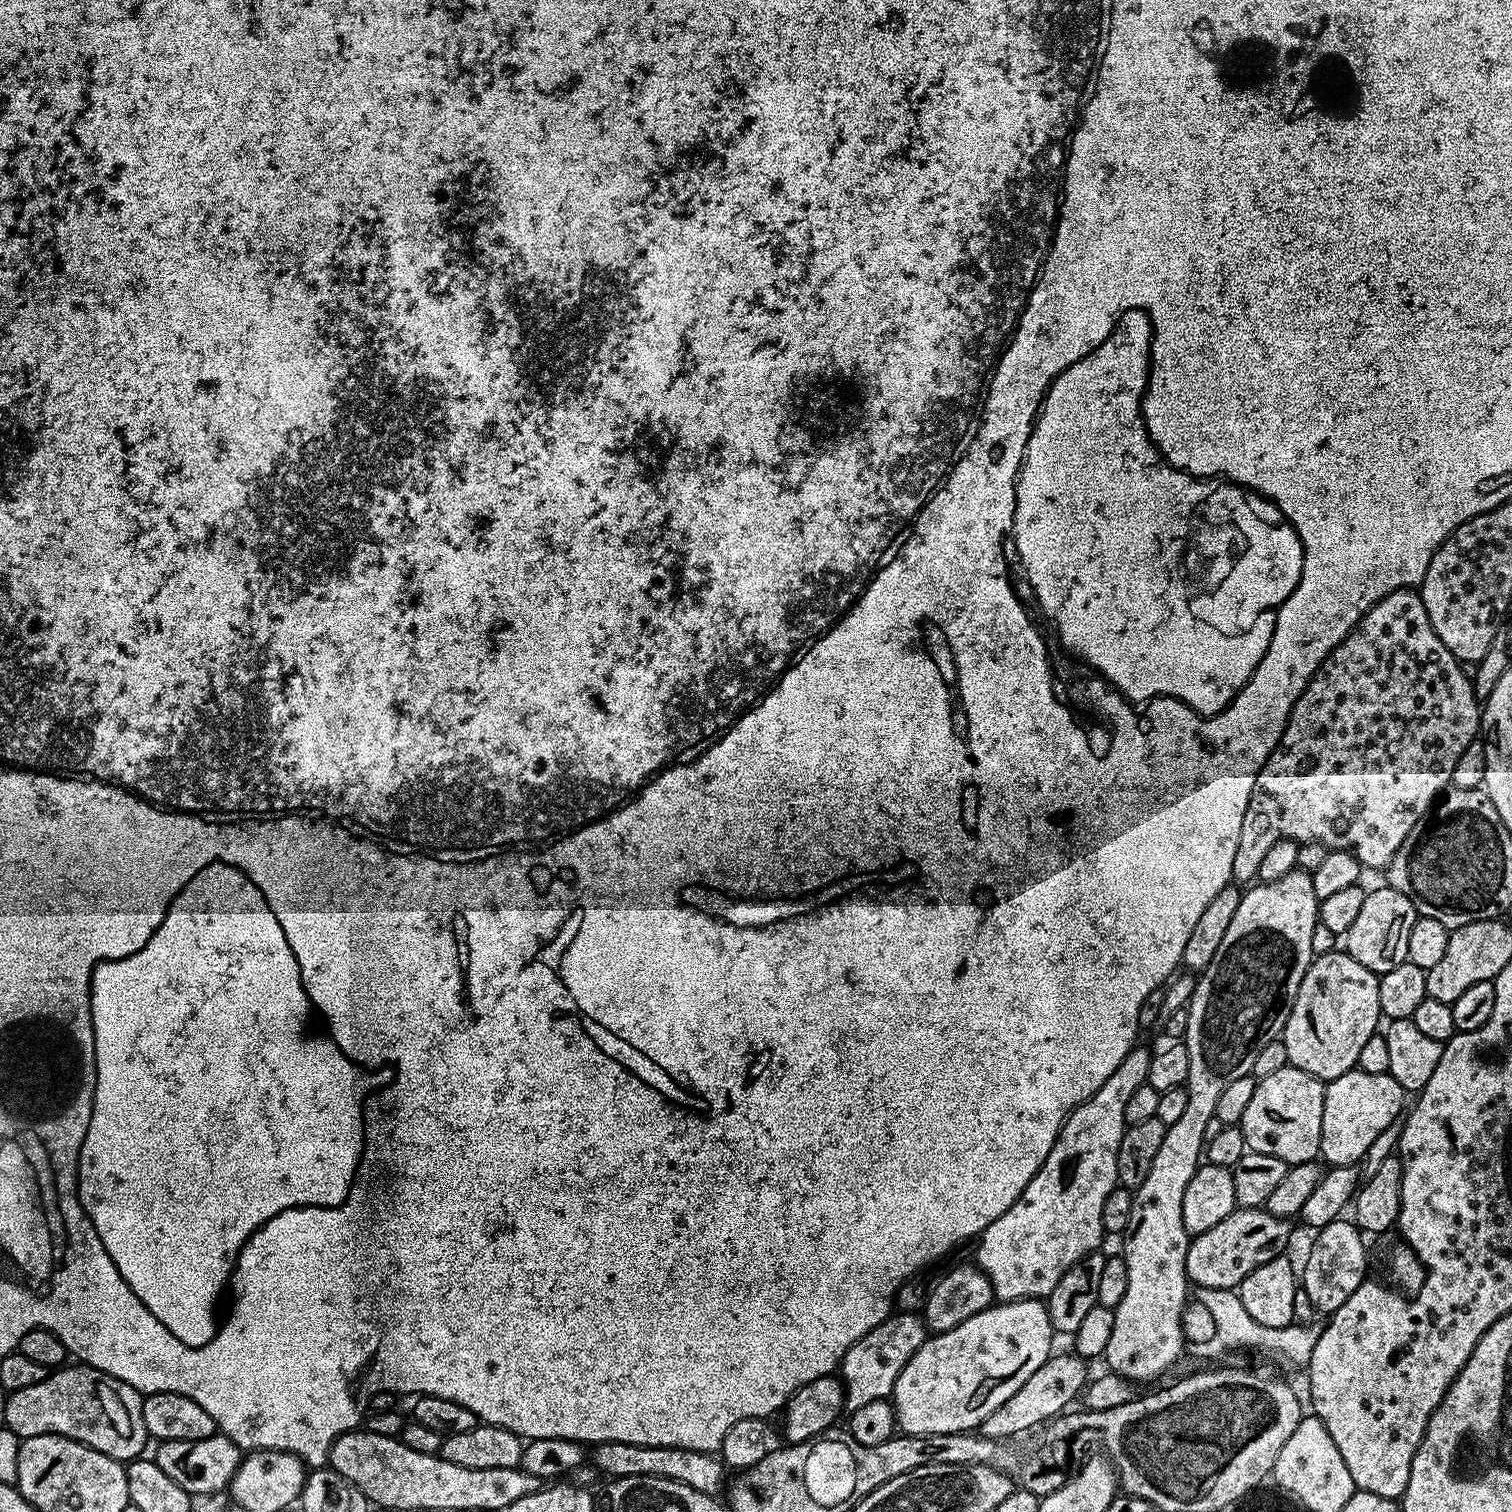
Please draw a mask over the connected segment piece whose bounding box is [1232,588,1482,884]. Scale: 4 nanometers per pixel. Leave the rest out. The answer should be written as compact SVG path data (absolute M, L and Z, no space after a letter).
M1399 588L1379 602L1357 622L1350 634L1333 652L1325 658L1320 669L1312 675L1312 681L1302 690L1298 702L1294 702L1294 710L1290 710L1290 718L1284 727L1278 746L1266 758L1258 778L1254 782L1254 790L1250 794L1250 802L1246 806L1246 815L1242 817L1242 835L1238 837L1238 854L1234 854L1232 877L1240 884L1251 883L1257 877L1258 866L1262 858L1276 842L1295 840L1297 844L1324 844L1329 850L1352 852L1360 865L1365 869L1387 869L1389 862L1398 854L1398 846L1406 842L1410 830L1428 813L1436 803L1441 792L1451 785L1451 775L1458 758L1465 752L1472 740L1477 739L1480 731L1482 715L1481 701L1477 700L1469 673L1463 672L1461 661L1457 660L1446 646L1442 646L1442 638L1434 634L1434 626L1430 626L1430 614L1426 614L1426 606L1422 602L1419 591L1411 588Z

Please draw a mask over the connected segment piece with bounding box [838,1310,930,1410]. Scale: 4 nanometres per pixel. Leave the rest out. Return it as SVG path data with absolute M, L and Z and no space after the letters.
M893 1311L874 1330L867 1332L840 1360L839 1379L844 1386L845 1409L855 1410L866 1406L866 1402L888 1400L898 1382L898 1374L918 1354L918 1350L928 1339L930 1333L924 1324L923 1315L916 1312Z

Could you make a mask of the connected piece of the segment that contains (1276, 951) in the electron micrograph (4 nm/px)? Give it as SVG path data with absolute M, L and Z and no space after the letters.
M1293 870L1274 882L1256 882L1248 889L1249 892L1245 891L1240 897L1238 911L1234 913L1234 919L1226 929L1214 958L1210 958L1210 966L1199 973L1196 989L1187 1003L1189 1021L1182 1039L1190 1054L1186 1110L1178 1122L1166 1128L1162 1146L1154 1157L1146 1180L1134 1190L1133 1208L1122 1249L1126 1262L1126 1294L1122 1294L1122 1302L1118 1302L1114 1310L1114 1330L1110 1333L1110 1342L1106 1342L1102 1357L1103 1363L1108 1363L1115 1375L1129 1382L1152 1380L1162 1375L1179 1358L1180 1351L1186 1348L1182 1316L1190 1300L1190 1281L1186 1270L1190 1237L1184 1228L1182 1198L1186 1198L1186 1186L1190 1186L1190 1178L1194 1178L1196 1169L1202 1163L1206 1125L1210 1123L1210 1118L1216 1116L1218 1098L1222 1092L1238 1078L1249 1075L1266 1042L1277 1039L1283 1033L1298 994L1298 986L1302 986L1302 978L1314 959L1311 938L1318 923L1318 899L1311 875Z

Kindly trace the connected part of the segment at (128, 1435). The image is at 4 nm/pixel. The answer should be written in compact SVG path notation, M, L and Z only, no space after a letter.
M68 1367L53 1371L42 1382L34 1382L34 1386L11 1393L4 1404L3 1423L21 1438L65 1436L121 1462L137 1459L150 1444L146 1422L142 1422L144 1396L97 1368Z

